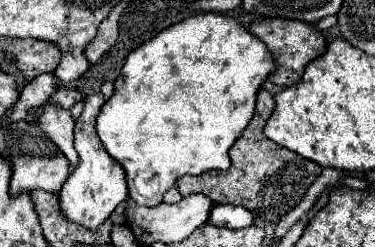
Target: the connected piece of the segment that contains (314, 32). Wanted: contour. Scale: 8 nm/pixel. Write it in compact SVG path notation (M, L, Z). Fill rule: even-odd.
M260 19L256 23L250 25L250 33L256 35L260 41L266 43L266 47L272 51L278 67L276 71L270 75L270 81L276 85L294 85L300 81L304 67L318 59L324 51L326 51L326 39L320 33L320 29L316 25L308 25L302 21L290 21L290 19Z

